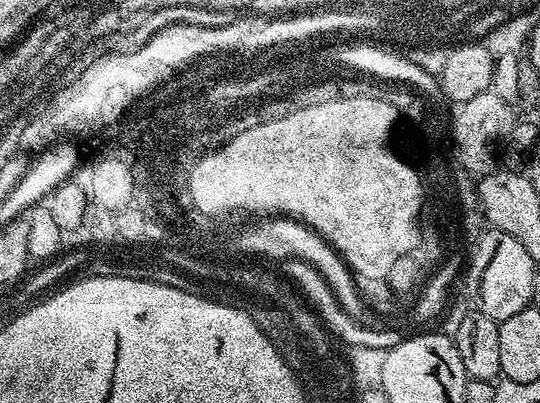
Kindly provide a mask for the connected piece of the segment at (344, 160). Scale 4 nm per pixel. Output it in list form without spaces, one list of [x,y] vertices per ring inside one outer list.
[[[361,95],[356,100],[323,104],[239,136],[230,147],[198,164],[193,177],[195,197],[208,212],[235,205],[277,209],[280,217],[307,224],[313,232],[319,232],[342,255],[355,277],[363,281],[389,277],[394,264],[402,259],[400,253],[415,241],[413,216],[418,208],[418,183],[395,159],[396,154],[387,151],[387,133],[395,114],[379,101],[379,95]]]

